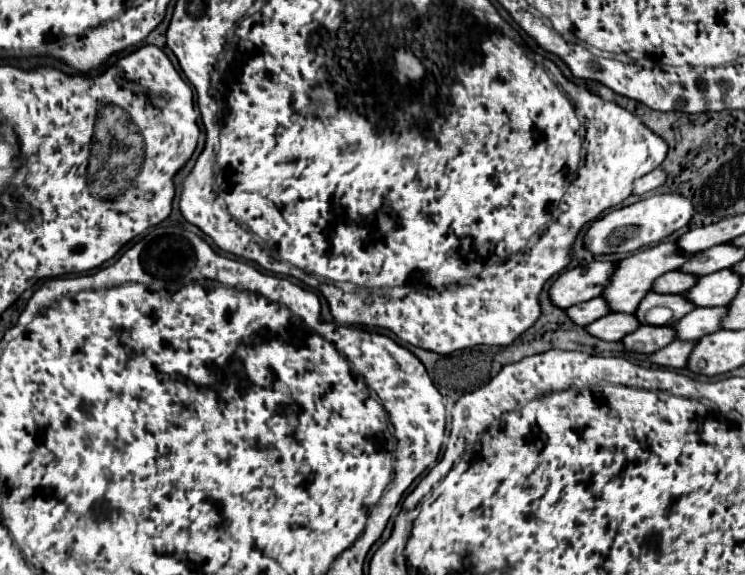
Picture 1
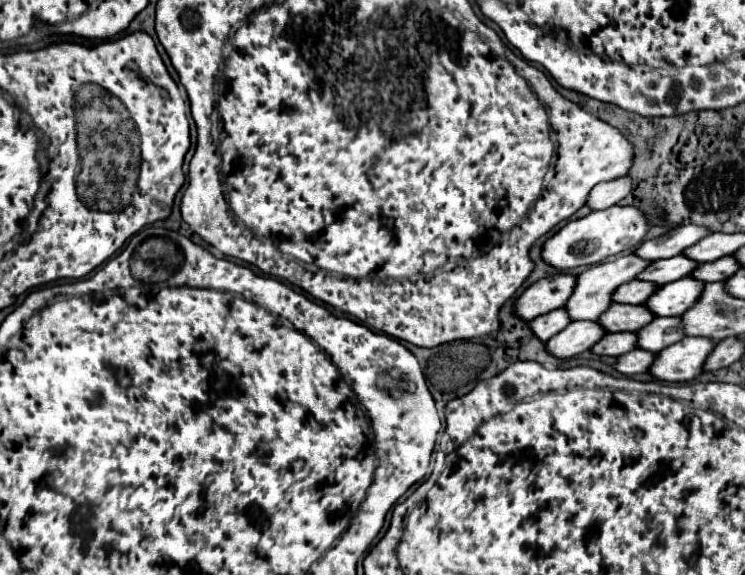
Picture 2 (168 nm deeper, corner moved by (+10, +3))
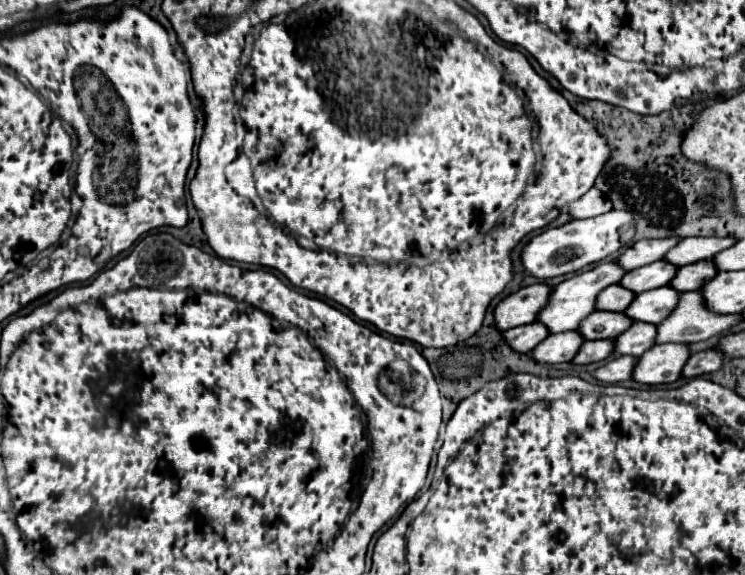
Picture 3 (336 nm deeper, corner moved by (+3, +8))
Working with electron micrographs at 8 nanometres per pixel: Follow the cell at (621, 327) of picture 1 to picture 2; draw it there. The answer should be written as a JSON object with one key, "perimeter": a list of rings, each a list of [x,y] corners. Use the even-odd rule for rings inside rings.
{"perimeter":[[[571,322],[567,328],[563,328],[559,334],[555,334],[551,340],[545,342],[545,348],[549,348],[549,354],[555,358],[573,358],[585,350],[589,350],[599,338],[603,336],[603,328],[597,322]]]}

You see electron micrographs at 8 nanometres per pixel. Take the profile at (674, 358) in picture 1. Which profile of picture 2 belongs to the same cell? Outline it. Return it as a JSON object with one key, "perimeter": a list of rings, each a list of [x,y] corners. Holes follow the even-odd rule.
{"perimeter":[[[631,350],[631,352],[623,354],[623,356],[619,356],[613,368],[615,368],[619,374],[623,374],[623,376],[629,378],[629,376],[647,372],[647,368],[649,368],[649,364],[653,362],[653,358],[655,358],[655,354],[651,354],[651,352]]]}

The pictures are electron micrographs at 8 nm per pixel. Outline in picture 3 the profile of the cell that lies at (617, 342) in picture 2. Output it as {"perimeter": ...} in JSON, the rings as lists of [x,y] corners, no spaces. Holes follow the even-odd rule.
{"perimeter":[[[594,339],[594,341],[586,341],[584,347],[578,351],[574,363],[594,363],[594,361],[602,361],[606,357],[610,357],[614,353],[614,339]]]}

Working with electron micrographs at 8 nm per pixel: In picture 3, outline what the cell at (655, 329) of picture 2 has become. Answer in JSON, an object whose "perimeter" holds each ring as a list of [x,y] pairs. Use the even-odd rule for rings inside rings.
{"perimeter":[[[644,321],[634,323],[628,331],[624,331],[624,335],[616,339],[616,353],[642,357],[650,347],[656,345],[656,331],[658,325],[654,323],[644,323]]]}

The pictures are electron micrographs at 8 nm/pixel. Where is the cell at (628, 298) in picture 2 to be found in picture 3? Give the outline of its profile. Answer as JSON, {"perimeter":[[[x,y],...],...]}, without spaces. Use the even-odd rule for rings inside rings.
{"perimeter":[[[614,283],[610,287],[606,287],[600,293],[600,299],[596,299],[596,309],[600,311],[626,311],[628,305],[634,301],[634,293],[626,291],[626,287],[622,287],[620,283]]]}

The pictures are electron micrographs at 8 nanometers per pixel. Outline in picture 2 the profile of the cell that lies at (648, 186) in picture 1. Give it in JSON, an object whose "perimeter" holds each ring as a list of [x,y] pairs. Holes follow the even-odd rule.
{"perimeter":[[[627,176],[611,182],[601,182],[593,188],[593,192],[589,192],[589,200],[585,202],[585,206],[589,206],[593,212],[605,210],[609,206],[615,206],[629,192],[631,192],[631,180]]]}

